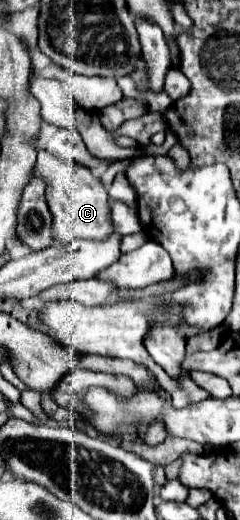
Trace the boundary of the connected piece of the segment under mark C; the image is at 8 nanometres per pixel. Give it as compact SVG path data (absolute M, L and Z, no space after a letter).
M37 147L37 163L33 167L33 175L45 181L45 199L53 215L53 233L59 243L69 243L73 239L101 241L113 233L109 221L107 191L99 179L93 179L89 167L75 161L63 161Z

